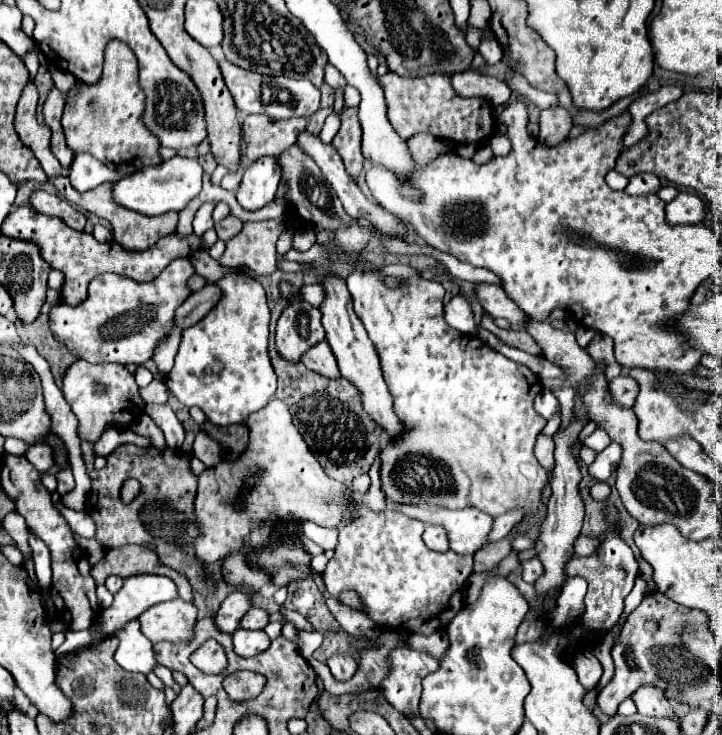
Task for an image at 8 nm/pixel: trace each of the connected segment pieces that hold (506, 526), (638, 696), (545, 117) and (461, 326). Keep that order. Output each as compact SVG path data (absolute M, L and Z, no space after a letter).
M517 510L517 512L509 512L509 514L505 514L505 516L497 516L495 520L493 520L493 528L491 528L491 534L489 534L489 538L491 540L501 540L503 536L507 536L509 534L509 530L511 530L511 526L521 518L523 514Z
M639 686L635 694L631 694L631 700L635 702L639 714L645 716L673 716L673 706L665 698L663 690L655 690L655 686Z
M557 106L557 108L549 108L541 112L539 128L541 128L539 142L545 146L557 146L569 136L573 128L573 120L563 106Z
M453 296L453 300L445 306L445 320L451 328L463 334L479 334L479 326L473 320L473 312L463 296Z

